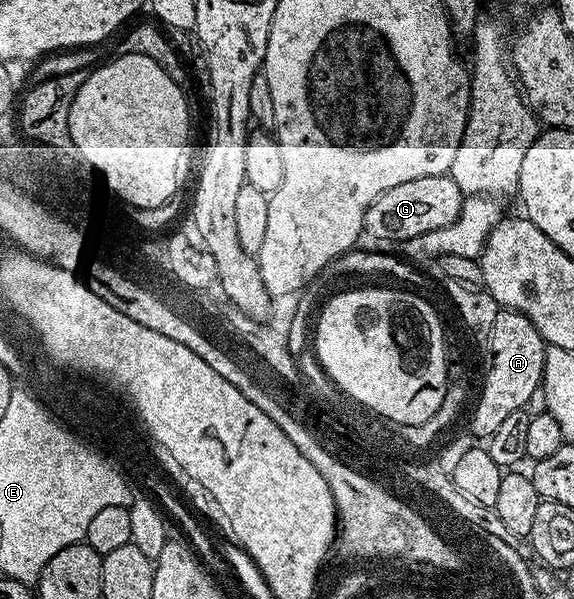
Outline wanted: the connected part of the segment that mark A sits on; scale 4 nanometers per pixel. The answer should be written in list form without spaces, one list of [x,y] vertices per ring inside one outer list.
[[[501,308],[494,327],[490,327],[486,338],[488,344],[488,370],[484,373],[484,386],[480,389],[480,398],[476,401],[476,410],[472,413],[472,433],[481,439],[487,439],[498,431],[501,425],[514,411],[524,409],[532,396],[537,396],[544,380],[544,350],[546,343],[542,335],[526,319],[526,315],[514,309]]]

